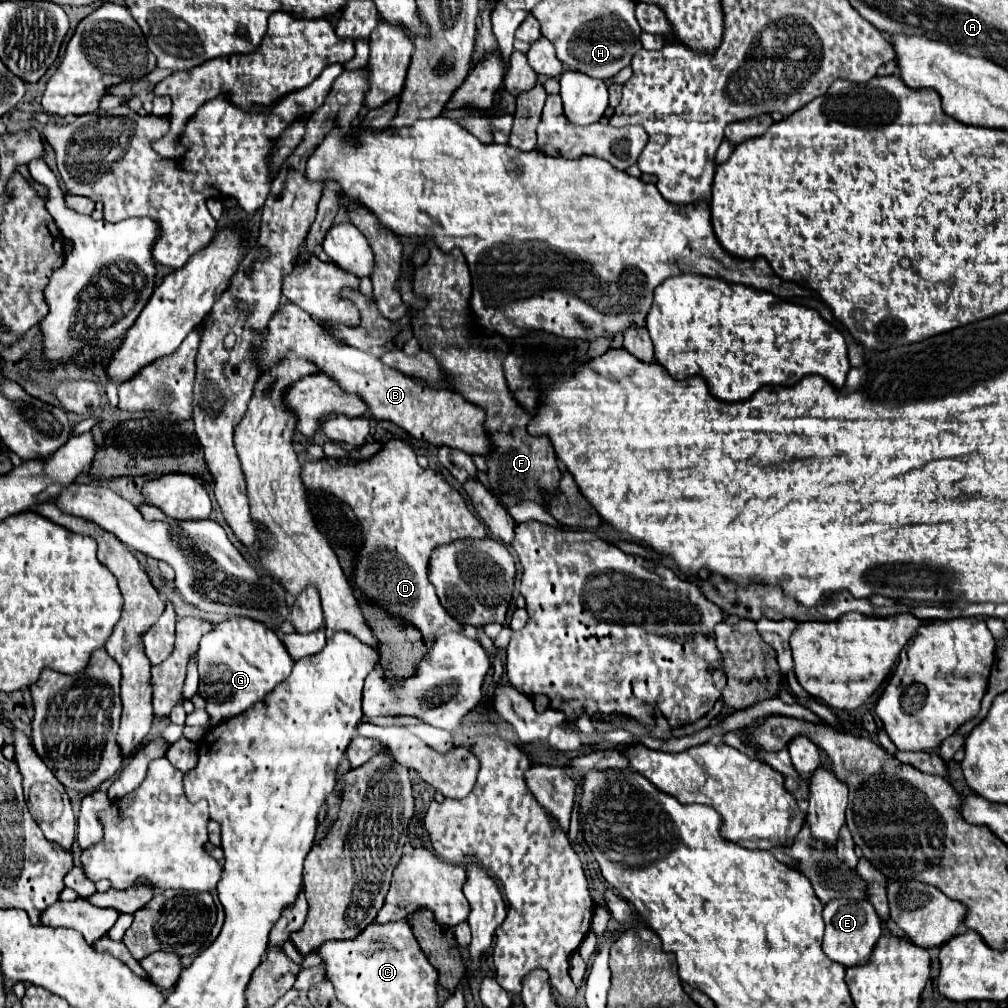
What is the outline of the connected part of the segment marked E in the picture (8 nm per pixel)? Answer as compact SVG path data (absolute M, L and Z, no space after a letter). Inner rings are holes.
M832 900L830 904L824 906L824 922L826 922L826 932L824 932L824 940L822 940L824 954L830 960L834 960L846 968L866 962L882 934L880 918L878 918L874 906L866 900L862 900L862 902Z

